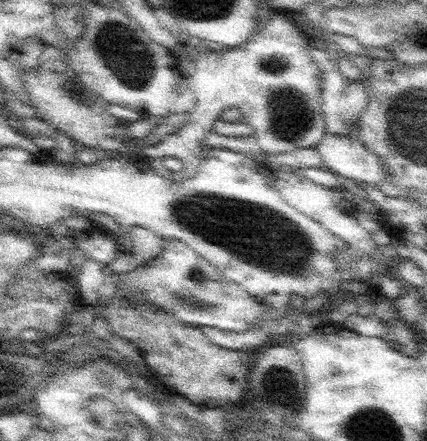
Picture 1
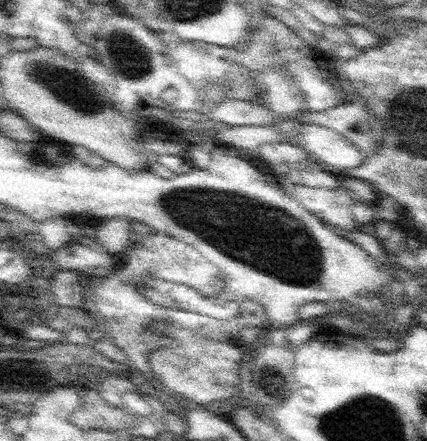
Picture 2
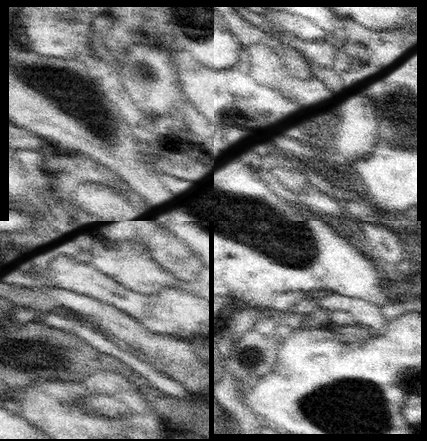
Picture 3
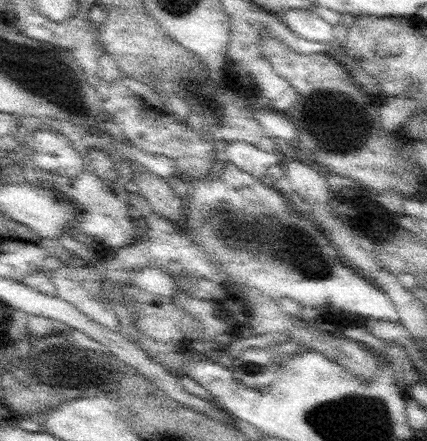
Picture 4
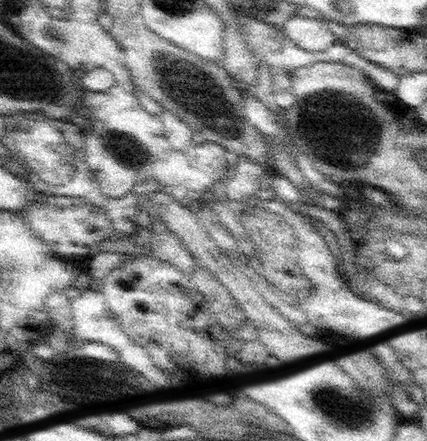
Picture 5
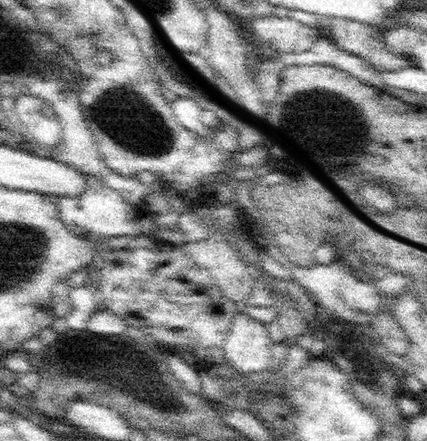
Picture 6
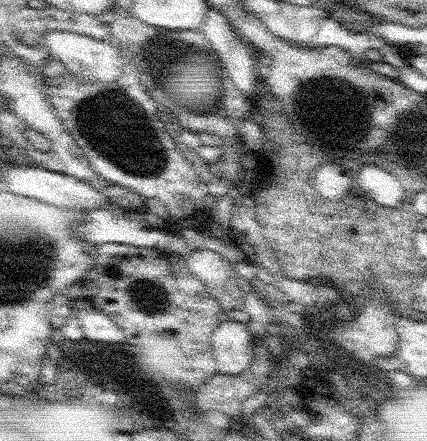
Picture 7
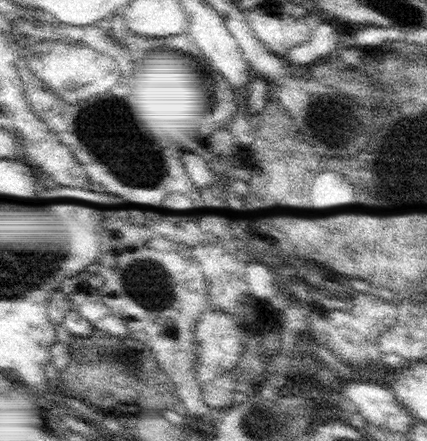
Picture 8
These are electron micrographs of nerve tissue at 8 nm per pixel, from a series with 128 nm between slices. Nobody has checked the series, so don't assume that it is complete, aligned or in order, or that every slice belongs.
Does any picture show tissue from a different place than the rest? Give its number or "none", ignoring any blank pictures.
none

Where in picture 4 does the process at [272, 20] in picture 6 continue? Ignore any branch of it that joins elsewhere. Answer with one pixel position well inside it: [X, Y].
[306, 23]

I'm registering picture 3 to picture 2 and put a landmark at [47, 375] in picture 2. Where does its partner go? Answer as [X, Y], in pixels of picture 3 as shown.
[34, 358]

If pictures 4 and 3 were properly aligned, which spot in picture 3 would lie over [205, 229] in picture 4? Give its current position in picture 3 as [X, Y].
[204, 219]

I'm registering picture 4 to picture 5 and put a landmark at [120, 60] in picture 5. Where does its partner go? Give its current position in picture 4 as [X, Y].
[118, 53]

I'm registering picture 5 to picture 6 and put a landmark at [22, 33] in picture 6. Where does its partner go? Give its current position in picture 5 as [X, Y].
[11, 53]

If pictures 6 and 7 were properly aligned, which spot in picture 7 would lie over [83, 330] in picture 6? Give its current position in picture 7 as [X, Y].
[78, 336]

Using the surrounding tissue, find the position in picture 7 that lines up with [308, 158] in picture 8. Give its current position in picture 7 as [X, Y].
[308, 145]

